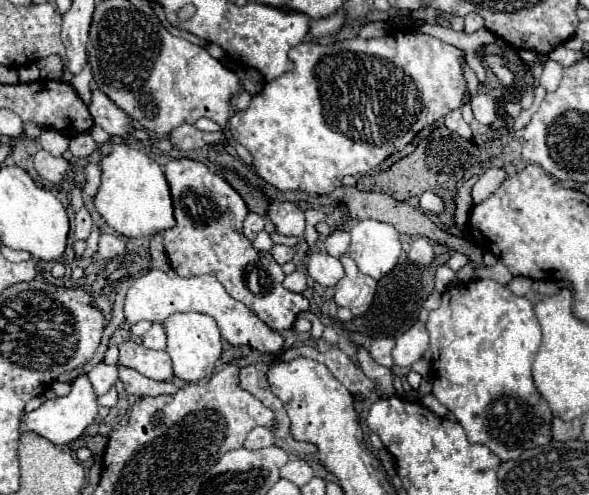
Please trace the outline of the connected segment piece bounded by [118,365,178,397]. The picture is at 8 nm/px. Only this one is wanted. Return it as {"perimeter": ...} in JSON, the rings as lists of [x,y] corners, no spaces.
{"perimeter":[[[118,367],[120,373],[120,381],[124,383],[126,391],[130,395],[138,395],[138,397],[146,397],[146,395],[172,395],[178,391],[178,385],[172,381],[154,381],[154,379],[146,379],[142,373],[130,369],[130,367]]]}

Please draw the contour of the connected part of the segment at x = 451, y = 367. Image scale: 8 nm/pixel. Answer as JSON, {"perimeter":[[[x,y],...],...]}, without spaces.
{"perimeter":[[[472,279],[468,283],[458,283],[454,287],[446,289],[442,293],[442,305],[428,313],[426,329],[430,333],[430,351],[432,351],[432,393],[438,397],[438,401],[442,405],[446,405],[456,415],[456,419],[464,427],[470,443],[482,443],[482,445],[490,447],[502,461],[516,459],[524,449],[532,449],[532,447],[540,447],[540,445],[550,443],[550,439],[552,439],[552,411],[550,411],[550,405],[546,403],[546,399],[542,399],[542,395],[538,393],[538,389],[534,387],[534,381],[532,381],[532,361],[534,361],[536,351],[540,347],[542,331],[540,331],[540,323],[538,323],[538,317],[534,313],[534,305],[532,305],[530,299],[516,297],[508,289],[508,285],[502,285],[502,283],[492,281],[492,279]]]}

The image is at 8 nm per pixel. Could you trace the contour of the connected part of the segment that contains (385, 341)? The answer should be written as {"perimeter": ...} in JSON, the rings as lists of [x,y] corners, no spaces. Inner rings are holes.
{"perimeter":[[[378,337],[372,341],[370,345],[370,355],[376,363],[384,365],[384,367],[394,367],[394,361],[392,361],[392,347],[394,347],[394,339],[390,337]]]}

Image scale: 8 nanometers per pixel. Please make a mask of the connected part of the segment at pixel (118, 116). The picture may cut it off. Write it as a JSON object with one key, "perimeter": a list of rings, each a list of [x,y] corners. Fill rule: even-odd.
{"perimeter":[[[100,89],[92,91],[92,103],[90,113],[94,117],[94,123],[100,125],[110,135],[124,137],[126,133],[134,131],[130,115],[126,115],[114,101],[110,101],[108,95],[104,95]]]}

